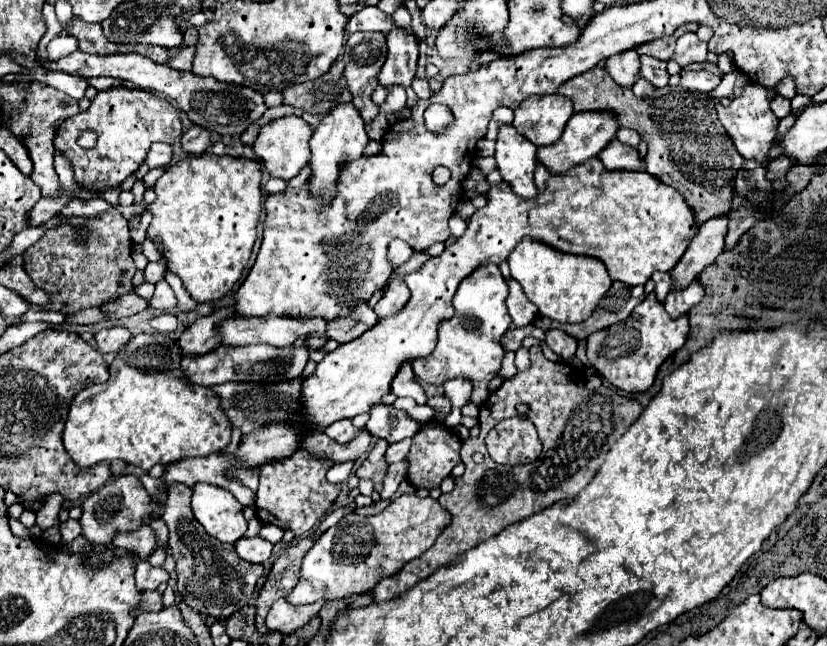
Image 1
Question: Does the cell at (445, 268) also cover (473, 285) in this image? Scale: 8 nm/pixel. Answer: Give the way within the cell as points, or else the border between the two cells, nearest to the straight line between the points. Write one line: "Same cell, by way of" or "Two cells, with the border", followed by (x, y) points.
Two cells, with the border (431, 353), (434, 351), (438, 341), (439, 323), (442, 320), (450, 319), (454, 315), (453, 299), (458, 286), (479, 267), (488, 264), (498, 265)

